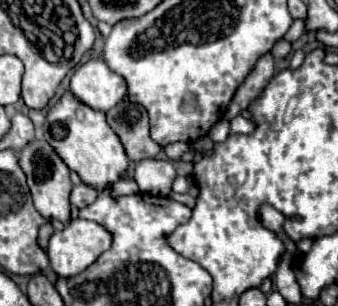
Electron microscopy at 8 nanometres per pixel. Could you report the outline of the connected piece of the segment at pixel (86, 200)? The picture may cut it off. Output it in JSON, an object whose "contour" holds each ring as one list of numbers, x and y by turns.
{"contour":[[78,184,74,186,72,194,70,194,70,204,72,206,78,206,78,208,84,208,84,206,90,206,94,200,96,200,98,192,86,184]]}

